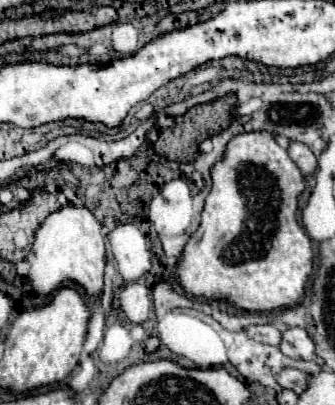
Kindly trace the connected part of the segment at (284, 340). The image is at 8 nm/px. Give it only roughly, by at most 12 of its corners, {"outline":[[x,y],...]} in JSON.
{"outline":[[301,327],[283,329],[279,349],[311,359],[315,345]]}

